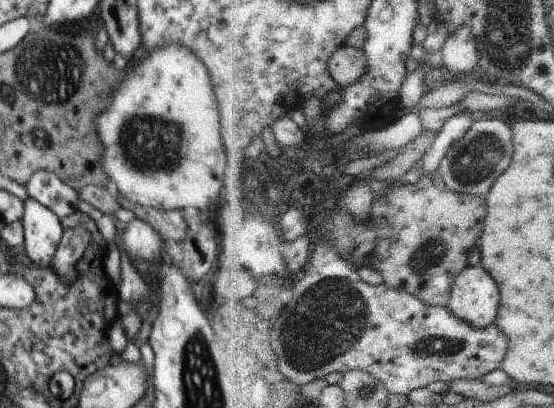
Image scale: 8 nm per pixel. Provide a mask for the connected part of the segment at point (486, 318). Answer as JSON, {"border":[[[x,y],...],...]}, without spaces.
{"border":[[[482,263],[469,266],[457,278],[448,307],[474,328],[491,327],[499,315],[501,289]]]}

